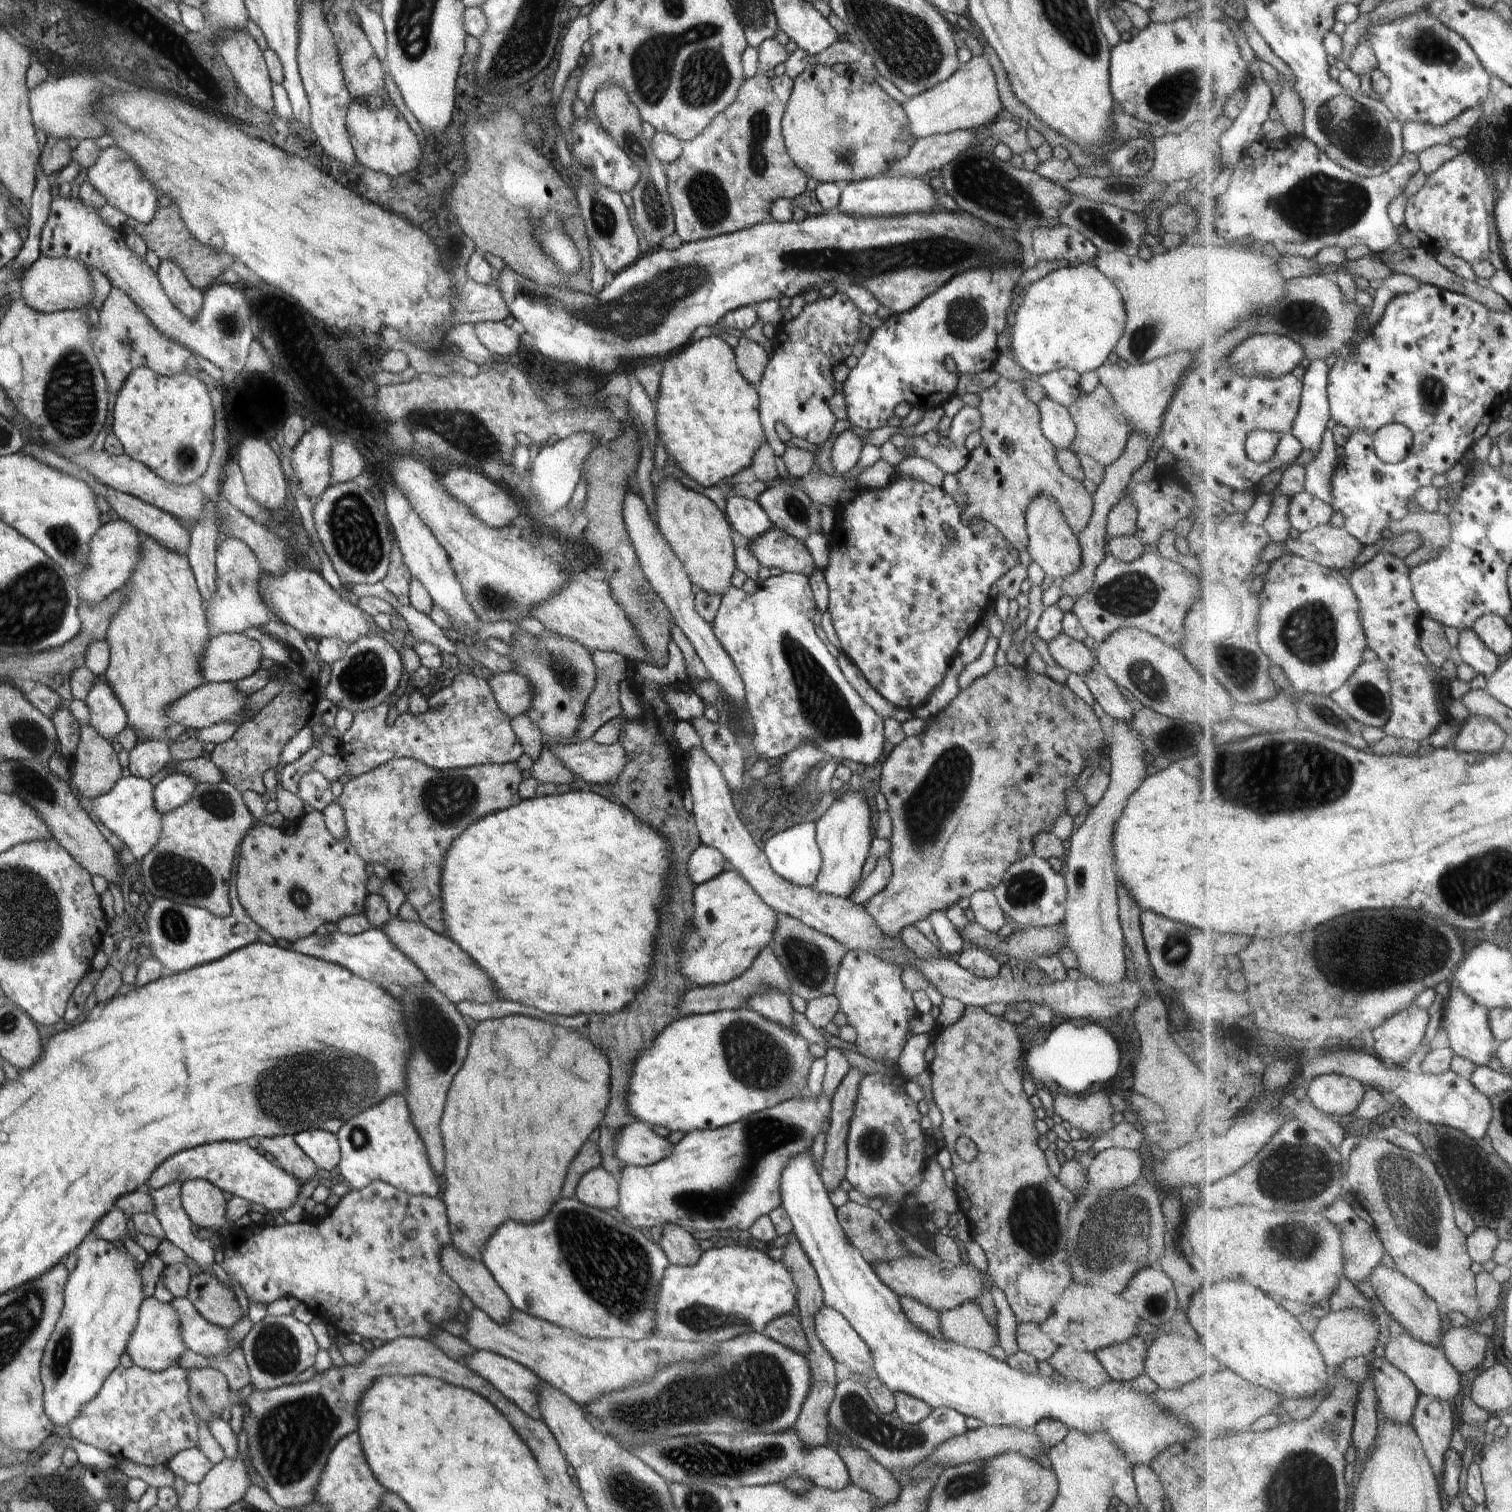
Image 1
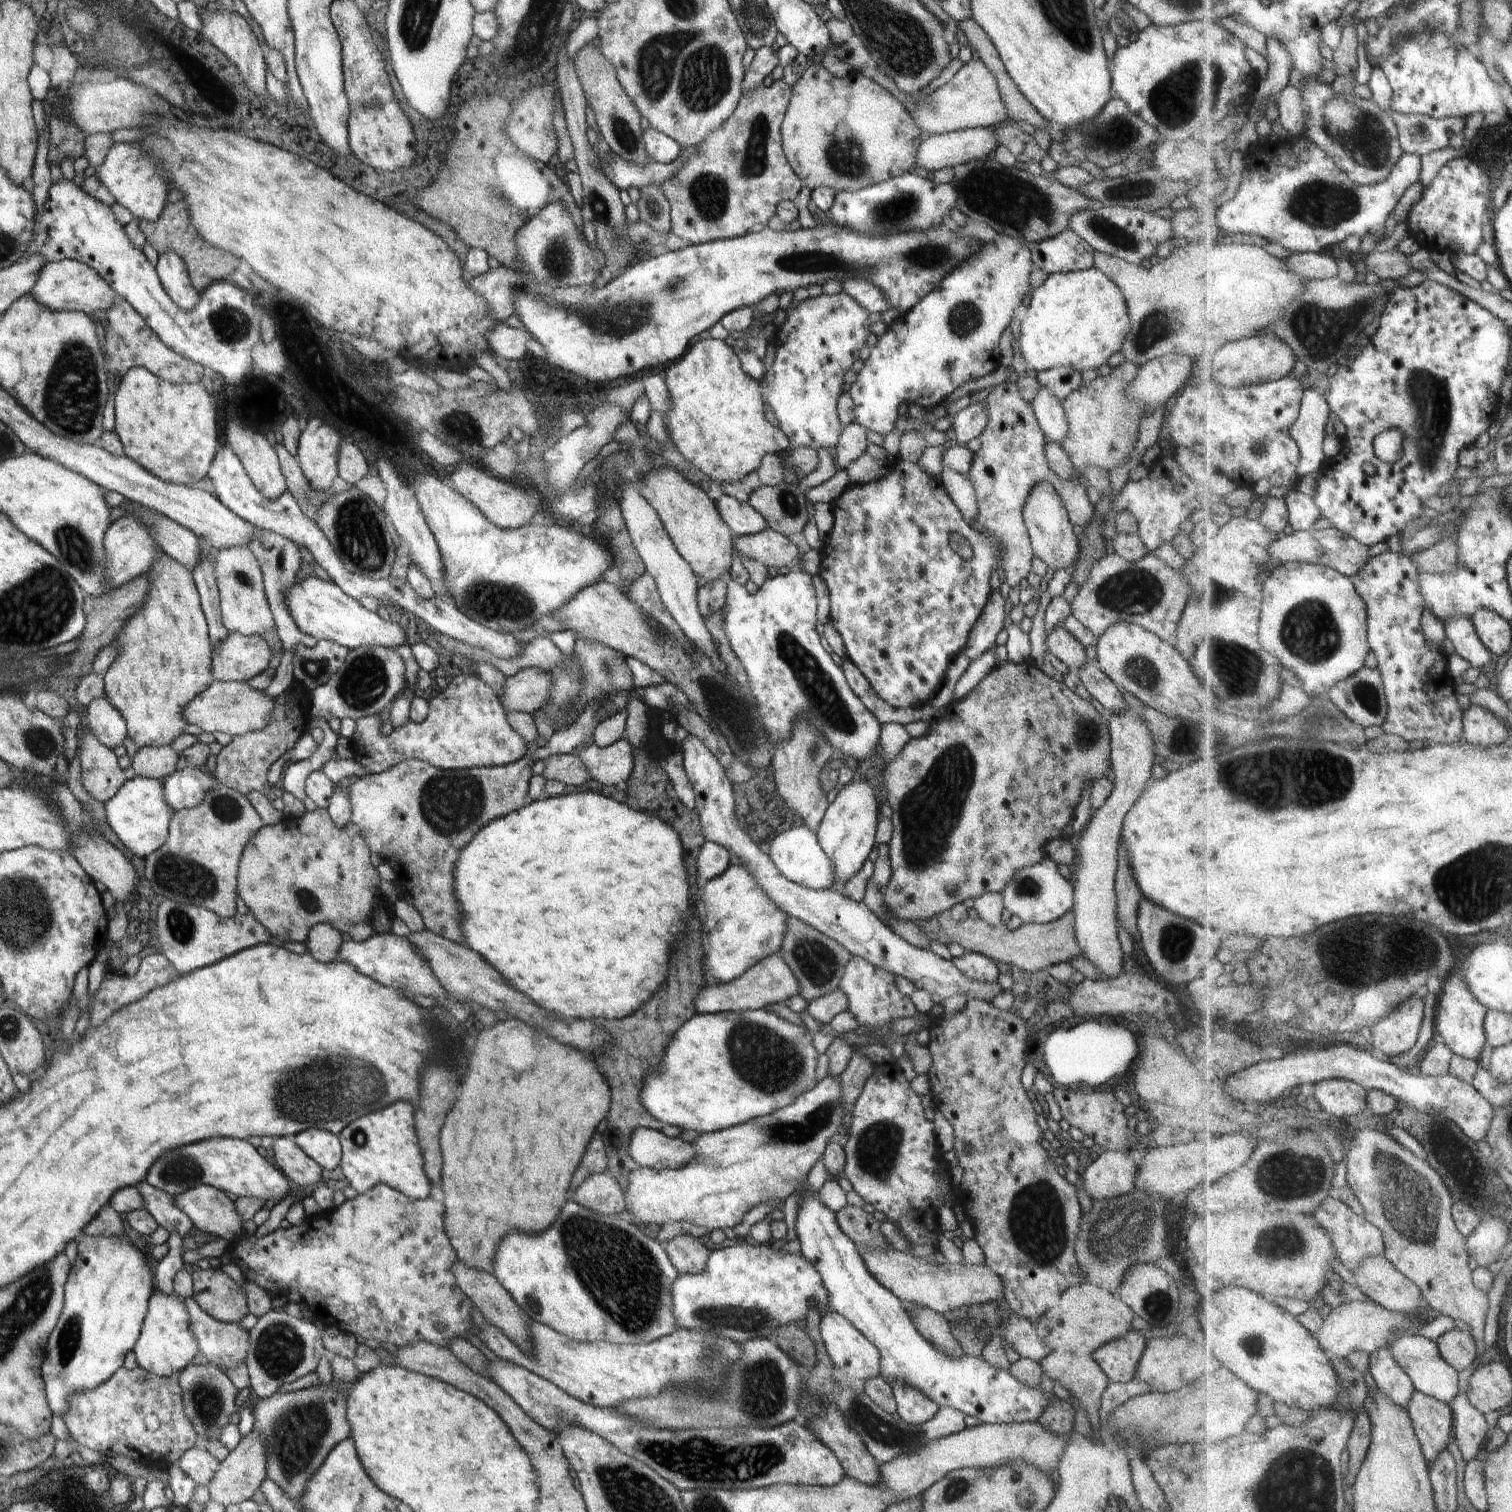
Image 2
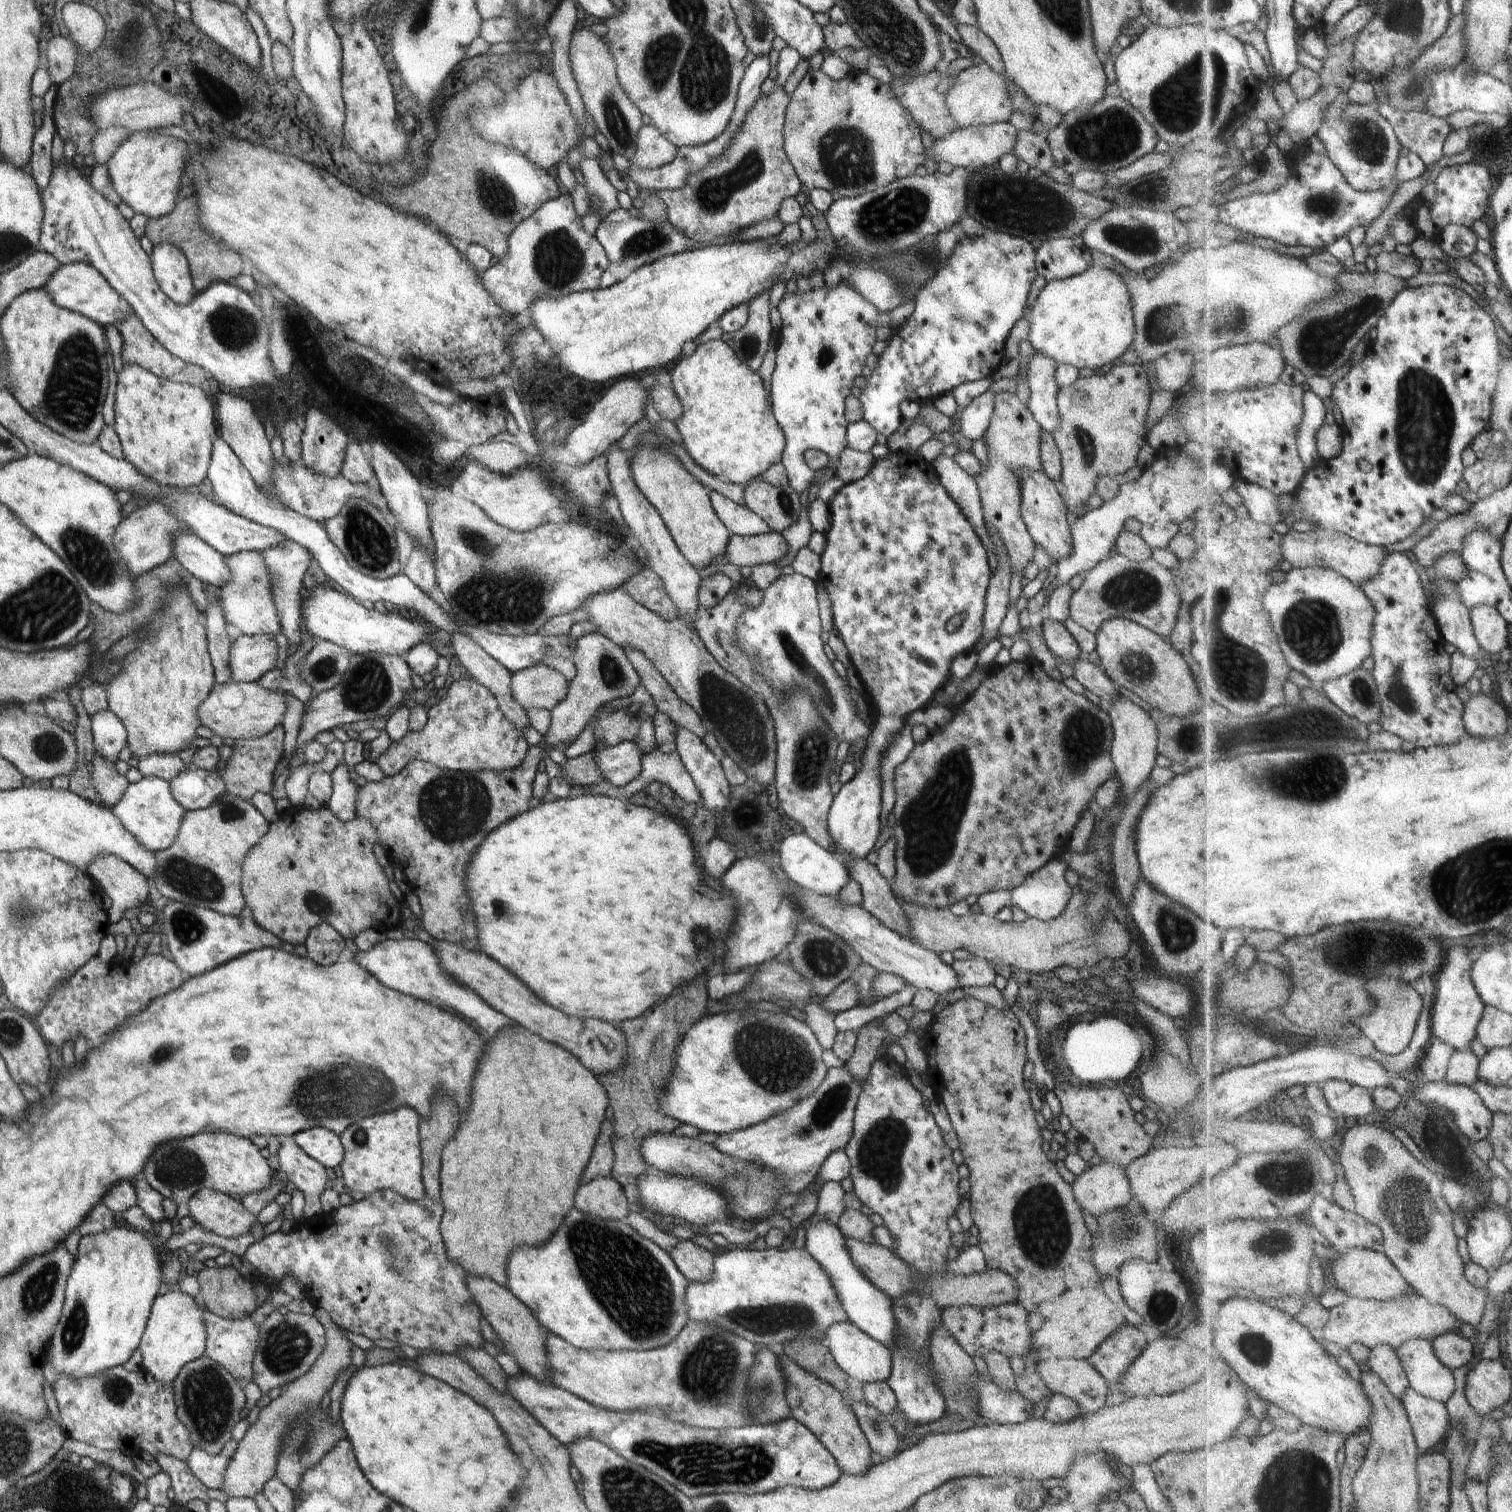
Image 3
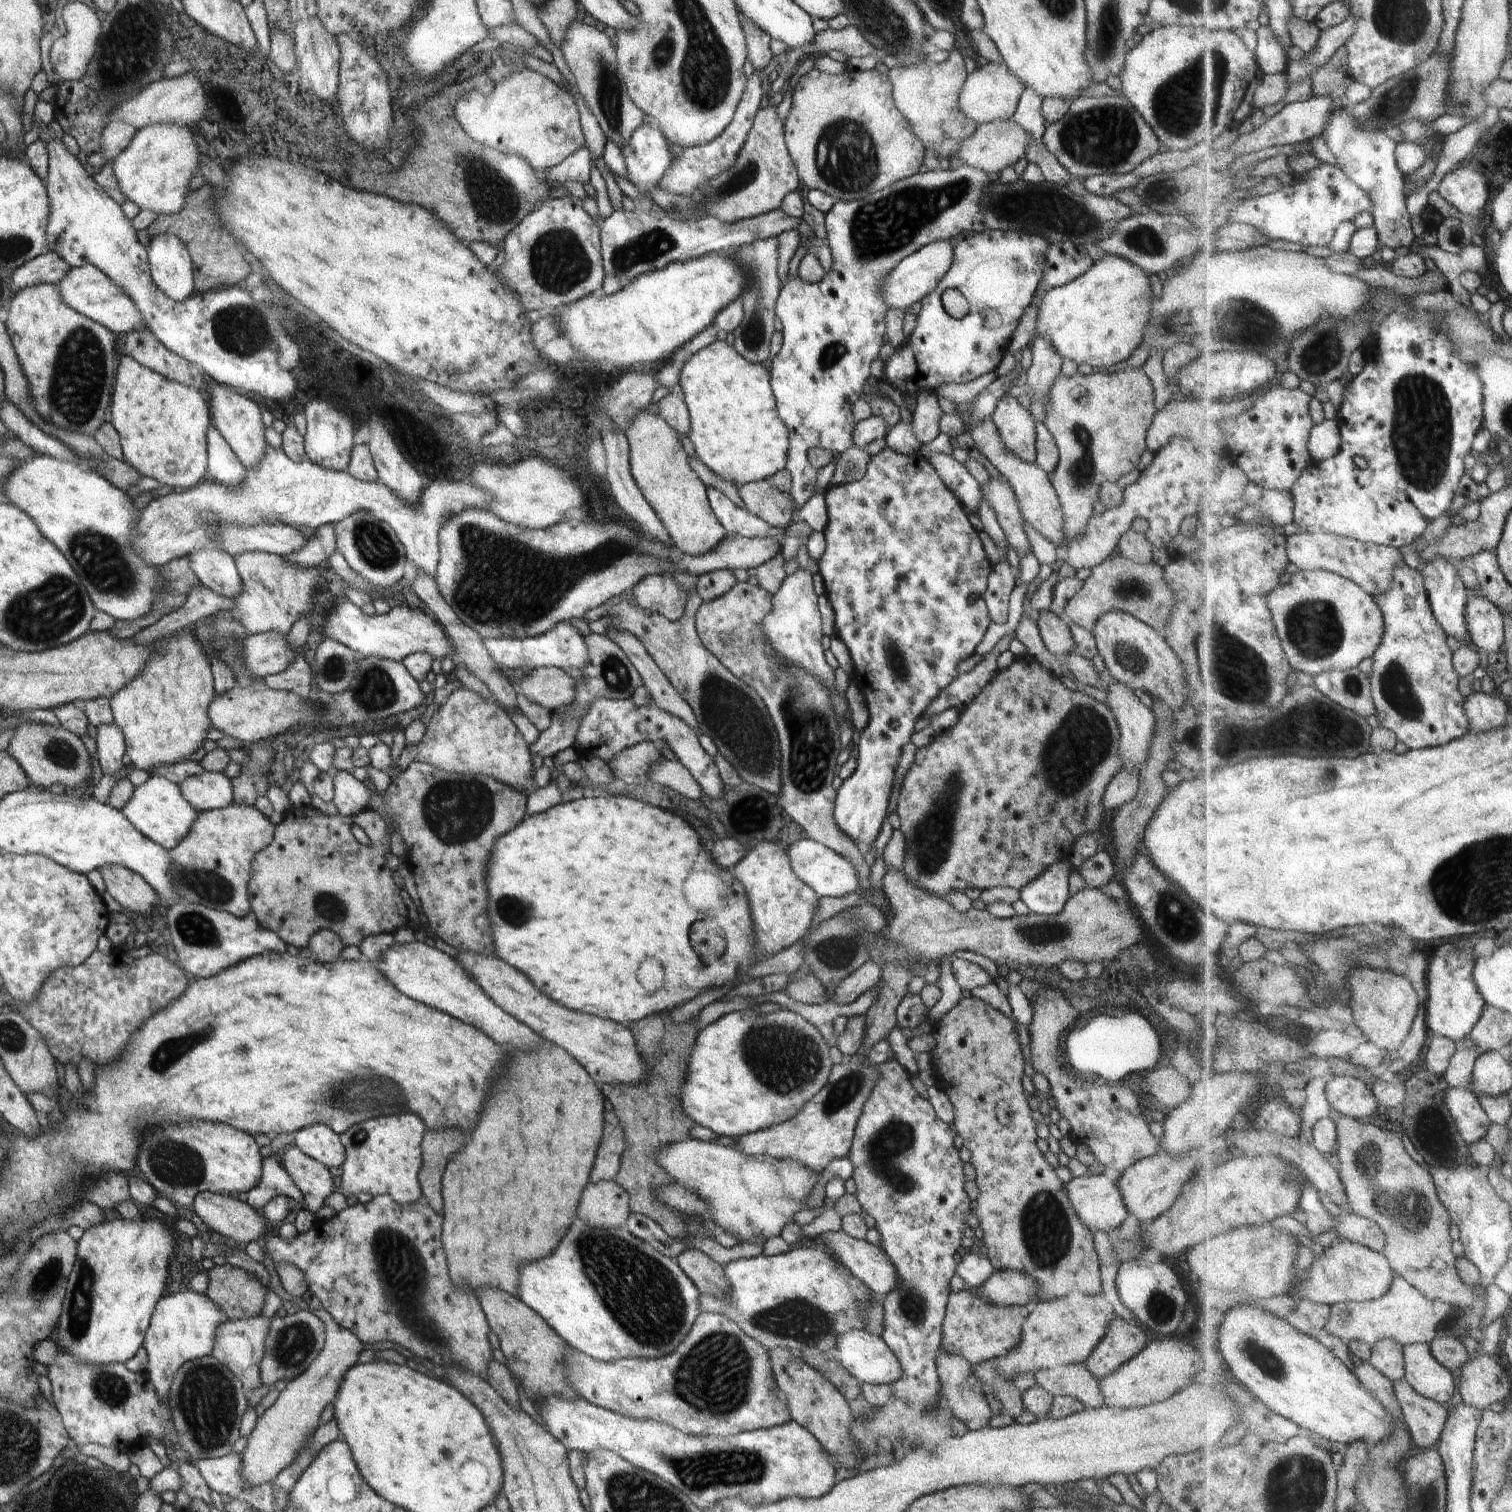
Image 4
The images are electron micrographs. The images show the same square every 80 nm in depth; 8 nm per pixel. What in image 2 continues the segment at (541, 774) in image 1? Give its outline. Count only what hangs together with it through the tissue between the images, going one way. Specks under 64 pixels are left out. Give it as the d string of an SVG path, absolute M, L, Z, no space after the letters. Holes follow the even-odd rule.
M570 753L565 755L552 755L544 760L546 768L542 776L547 779L559 780L564 784L578 786L586 784L592 779L588 769L583 767L578 756Z

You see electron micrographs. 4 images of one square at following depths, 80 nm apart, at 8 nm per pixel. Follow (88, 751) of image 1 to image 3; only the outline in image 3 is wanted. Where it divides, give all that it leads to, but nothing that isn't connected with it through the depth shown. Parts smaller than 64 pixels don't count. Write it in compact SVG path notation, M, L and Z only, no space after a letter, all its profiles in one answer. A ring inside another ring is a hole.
M94 750L94 760L90 764L90 778L92 786L105 806L112 807L128 788L128 780L116 772L116 764L108 762L108 758L102 758Z

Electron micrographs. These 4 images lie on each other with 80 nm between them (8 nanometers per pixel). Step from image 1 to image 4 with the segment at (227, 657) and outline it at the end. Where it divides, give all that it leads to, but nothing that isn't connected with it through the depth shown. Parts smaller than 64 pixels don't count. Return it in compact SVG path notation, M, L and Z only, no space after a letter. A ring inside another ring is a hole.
M276 631L246 636L243 640L243 659L249 673L263 679L290 668L301 648L291 650L286 636Z

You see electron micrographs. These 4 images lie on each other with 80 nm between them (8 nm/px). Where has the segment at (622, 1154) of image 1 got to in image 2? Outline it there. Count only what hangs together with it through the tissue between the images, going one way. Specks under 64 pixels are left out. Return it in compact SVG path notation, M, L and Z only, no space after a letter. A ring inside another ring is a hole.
M646 1127L633 1131L629 1155L639 1167L679 1169L697 1157L693 1144Z

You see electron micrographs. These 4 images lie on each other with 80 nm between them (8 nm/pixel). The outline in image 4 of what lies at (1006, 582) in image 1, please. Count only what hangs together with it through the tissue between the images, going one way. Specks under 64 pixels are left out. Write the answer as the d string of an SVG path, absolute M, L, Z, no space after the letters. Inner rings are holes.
M1004 394L991 420L1010 454L1022 462L1036 464L1036 422L1029 410L1020 406L1015 397ZM1002 474L999 479L991 477L988 484L981 485L981 494L988 500L1008 545L1012 546L1018 557L1024 558L1028 552L1032 552L1024 530L1025 521L1020 513L1018 500L1010 482Z

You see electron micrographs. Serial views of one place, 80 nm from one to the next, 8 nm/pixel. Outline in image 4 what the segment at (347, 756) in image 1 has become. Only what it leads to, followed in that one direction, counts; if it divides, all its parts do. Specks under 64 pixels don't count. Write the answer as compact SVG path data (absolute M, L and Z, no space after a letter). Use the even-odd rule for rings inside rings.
M464 687L450 694L446 703L435 711L423 739L416 746L404 747L398 760L401 772L416 761L449 773L495 778L517 791L531 793L537 788L529 744L509 714L494 701L488 701Z

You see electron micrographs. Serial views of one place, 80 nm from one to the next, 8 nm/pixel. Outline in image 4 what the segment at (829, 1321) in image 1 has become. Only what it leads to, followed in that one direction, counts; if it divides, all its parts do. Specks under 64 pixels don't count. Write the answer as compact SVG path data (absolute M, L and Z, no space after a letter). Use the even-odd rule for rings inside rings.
M848 1330L836 1336L835 1353L838 1362L848 1374L854 1376L860 1384L890 1385L902 1378L902 1366L892 1354L892 1350L878 1336L863 1330Z

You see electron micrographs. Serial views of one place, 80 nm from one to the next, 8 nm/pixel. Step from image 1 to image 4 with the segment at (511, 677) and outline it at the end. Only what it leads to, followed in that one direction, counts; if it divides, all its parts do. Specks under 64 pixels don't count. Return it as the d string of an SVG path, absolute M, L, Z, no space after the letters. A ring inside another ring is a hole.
M538 667L531 670L529 676L514 683L516 692L523 694L527 699L546 707L550 712L566 707L575 699L577 682L560 667Z

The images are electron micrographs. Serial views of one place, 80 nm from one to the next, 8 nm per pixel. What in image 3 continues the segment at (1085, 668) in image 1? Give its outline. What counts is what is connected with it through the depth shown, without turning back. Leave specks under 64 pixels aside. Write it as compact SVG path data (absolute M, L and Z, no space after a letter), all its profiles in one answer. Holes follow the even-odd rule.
M1045 617L1041 626L1041 636L1055 657L1074 662L1085 656L1063 623Z

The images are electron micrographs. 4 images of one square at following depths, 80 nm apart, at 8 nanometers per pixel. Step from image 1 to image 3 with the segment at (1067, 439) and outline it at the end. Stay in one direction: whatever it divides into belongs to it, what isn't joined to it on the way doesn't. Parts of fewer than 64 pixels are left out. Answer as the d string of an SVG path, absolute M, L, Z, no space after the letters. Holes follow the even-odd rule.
M1034 351L1029 360L1026 378L1031 392L1027 407L1035 421L1050 434L1059 427L1057 407L1059 388L1055 379L1057 366L1058 364L1053 361L1053 358L1045 357L1042 353Z

